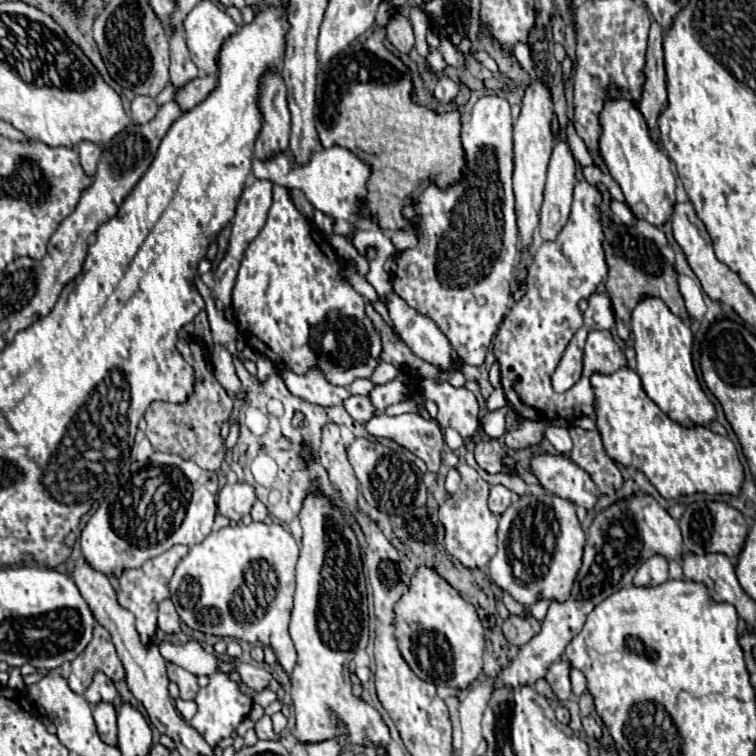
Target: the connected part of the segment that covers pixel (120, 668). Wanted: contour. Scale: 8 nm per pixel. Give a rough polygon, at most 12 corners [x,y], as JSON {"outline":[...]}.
{"outline":[[100,625],[72,661],[70,689],[84,695],[98,671],[126,677],[112,637]]}

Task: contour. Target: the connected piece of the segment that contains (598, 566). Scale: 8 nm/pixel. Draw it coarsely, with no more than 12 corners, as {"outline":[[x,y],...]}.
{"outline":[[634,495],[596,515],[570,599],[494,689],[534,685],[642,561],[682,561],[678,523]]}

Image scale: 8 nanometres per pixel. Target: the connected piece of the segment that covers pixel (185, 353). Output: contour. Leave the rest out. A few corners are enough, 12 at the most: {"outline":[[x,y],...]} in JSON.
{"outline":[[196,339],[176,349],[194,369],[180,405],[154,401],[146,437],[156,451],[216,471],[220,427],[234,403]]}

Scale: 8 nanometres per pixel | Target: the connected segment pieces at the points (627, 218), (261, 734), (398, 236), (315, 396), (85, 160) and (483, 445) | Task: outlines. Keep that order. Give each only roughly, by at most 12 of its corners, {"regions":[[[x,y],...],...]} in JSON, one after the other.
{"regions":[[[614,200],[610,207],[615,219],[630,228],[636,218],[625,203]],[[268,715],[256,723],[258,739],[278,739]],[[402,229],[392,235],[398,253],[418,245],[414,231]],[[282,369],[286,387],[318,405],[342,405],[352,393],[332,387],[316,375],[294,383]],[[84,141],[78,145],[80,163],[90,177],[96,175],[102,149]],[[496,439],[478,441],[476,463],[486,473],[510,473],[504,463],[506,451]]]}

